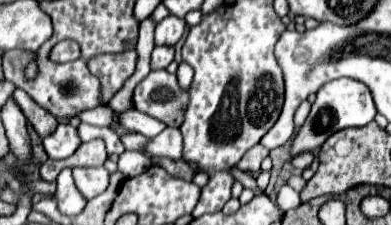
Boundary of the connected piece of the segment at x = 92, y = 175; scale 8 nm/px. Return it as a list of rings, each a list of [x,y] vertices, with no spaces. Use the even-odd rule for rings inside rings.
[[[104,167],[74,169],[74,183],[86,199],[92,199],[92,197],[100,195],[108,187],[108,179],[110,179],[110,175]]]

